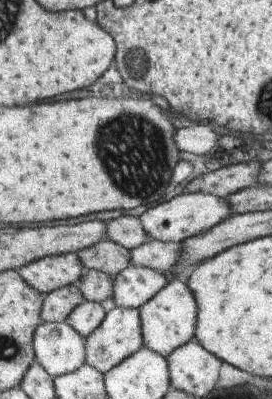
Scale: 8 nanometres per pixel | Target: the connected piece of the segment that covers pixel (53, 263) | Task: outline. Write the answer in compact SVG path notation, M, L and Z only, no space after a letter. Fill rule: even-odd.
M76 253L47 255L21 269L22 278L43 295L76 284L85 273L82 259Z

